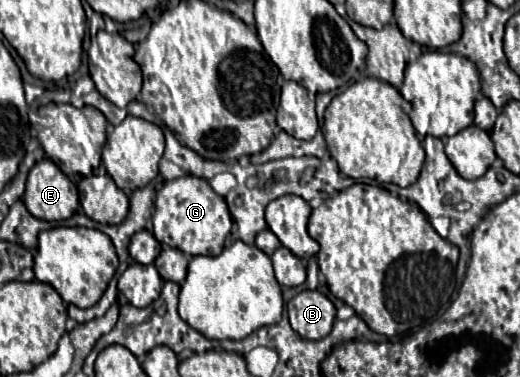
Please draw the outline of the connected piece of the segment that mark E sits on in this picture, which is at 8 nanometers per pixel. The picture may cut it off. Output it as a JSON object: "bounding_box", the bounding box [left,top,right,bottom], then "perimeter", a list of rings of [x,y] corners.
{"bounding_box":[23,158,79,220],"perimeter":[[[43,158],[27,176],[23,202],[39,220],[67,220],[79,208],[79,192],[55,162]]]}

